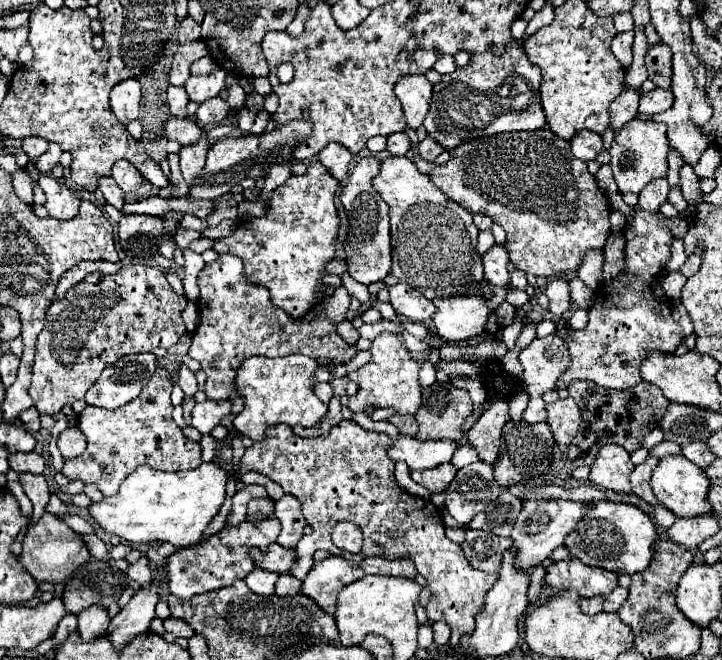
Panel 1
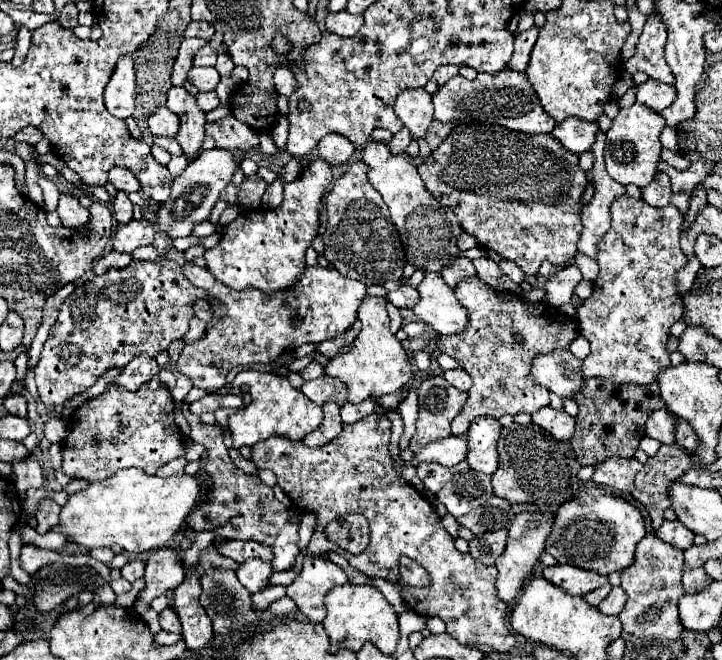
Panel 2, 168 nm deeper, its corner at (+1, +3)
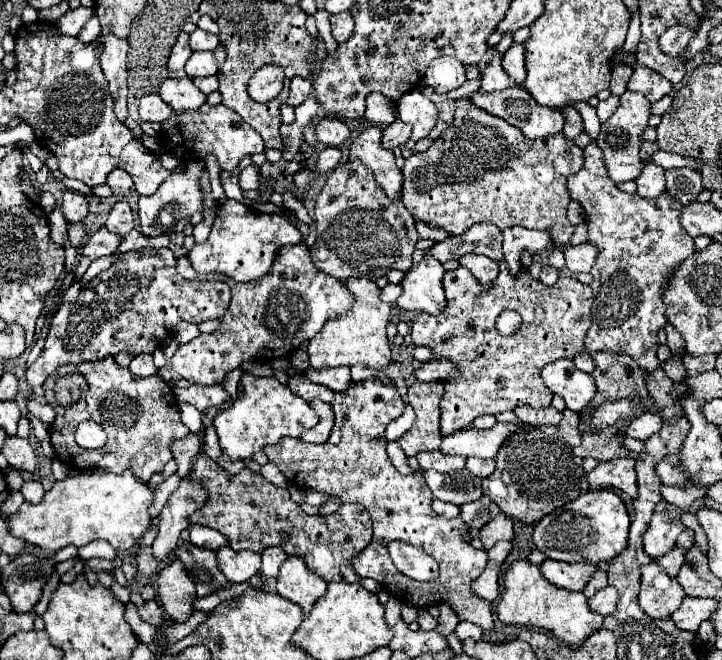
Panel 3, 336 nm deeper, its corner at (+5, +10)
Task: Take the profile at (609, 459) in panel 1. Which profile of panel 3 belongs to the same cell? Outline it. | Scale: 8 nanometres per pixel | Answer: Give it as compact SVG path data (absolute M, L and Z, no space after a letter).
M614 458L608 462L600 462L592 472L588 472L588 482L592 488L620 488L632 500L638 496L636 472L632 458Z

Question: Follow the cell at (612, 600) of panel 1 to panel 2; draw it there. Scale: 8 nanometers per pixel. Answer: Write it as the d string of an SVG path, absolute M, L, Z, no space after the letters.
M612 587L612 591L610 591L608 597L600 603L598 609L600 609L604 615L618 615L618 613L622 611L624 603L626 603L626 591L624 591L622 587Z

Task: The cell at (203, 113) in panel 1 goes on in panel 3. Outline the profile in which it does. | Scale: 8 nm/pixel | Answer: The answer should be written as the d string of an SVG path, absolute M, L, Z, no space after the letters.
M208 76L208 78L194 78L194 84L196 84L204 94L210 94L210 92L218 90L218 78L216 78L216 76Z

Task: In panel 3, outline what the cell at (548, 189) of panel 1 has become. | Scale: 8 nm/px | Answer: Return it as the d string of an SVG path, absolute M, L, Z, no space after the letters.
M464 96L456 100L454 124L444 130L438 140L434 140L430 150L416 152L406 158L406 166L402 170L402 204L414 216L414 220L442 228L448 234L464 234L472 224L494 222L500 230L510 226L524 226L534 230L550 228L552 244L566 246L574 234L574 226L566 218L566 206L570 202L566 180L570 174L582 168L582 162L582 150L562 132L540 140L528 140L504 118L476 108L470 96Z

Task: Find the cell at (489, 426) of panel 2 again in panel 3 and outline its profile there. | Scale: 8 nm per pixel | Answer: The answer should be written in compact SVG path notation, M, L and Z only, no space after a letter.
M468 458L466 462L466 468L478 476L478 478L488 478L494 468L496 468L496 460L482 460L482 458Z

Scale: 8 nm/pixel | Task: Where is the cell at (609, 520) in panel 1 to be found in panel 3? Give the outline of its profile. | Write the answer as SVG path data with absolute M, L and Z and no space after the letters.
M594 490L538 520L534 526L534 544L552 560L598 564L612 560L612 556L628 546L628 528L630 518L620 496L612 490Z

